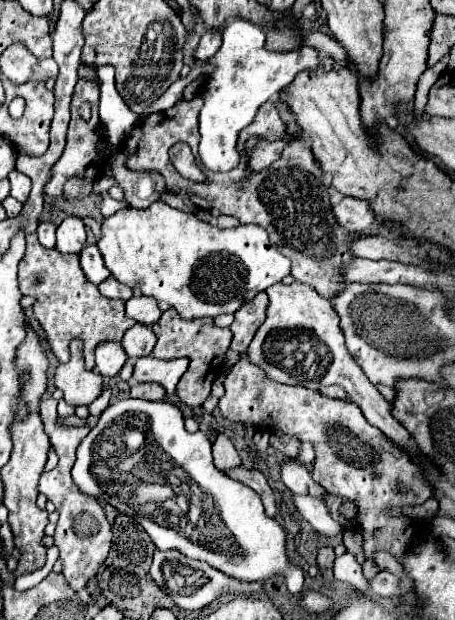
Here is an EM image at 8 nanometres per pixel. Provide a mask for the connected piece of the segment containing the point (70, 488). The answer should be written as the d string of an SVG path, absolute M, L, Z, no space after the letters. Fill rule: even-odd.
M44 398L40 402L40 416L44 422L44 430L50 438L50 442L54 444L56 454L60 456L60 462L53 470L42 473L38 483L38 492L44 494L46 500L50 500L60 514L60 520L56 524L56 532L54 532L54 546L60 550L60 562L64 566L62 574L64 574L66 582L74 590L80 590L104 564L110 544L112 544L112 526L106 520L104 508L98 504L96 498L80 492L70 476L70 470L72 470L74 458L76 458L76 448L84 440L84 436L90 432L90 426L82 426L82 428L56 426L58 414L56 414L54 398Z

